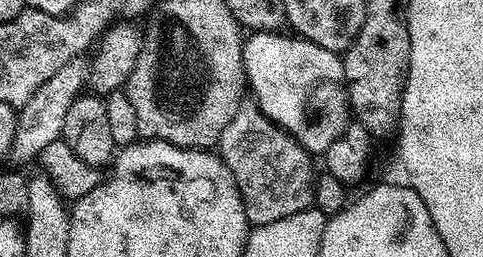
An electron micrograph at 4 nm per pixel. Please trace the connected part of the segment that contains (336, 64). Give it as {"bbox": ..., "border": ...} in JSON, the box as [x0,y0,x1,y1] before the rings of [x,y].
{"bbox":[244,31,350,154],"border":[[[279,31],[274,32],[252,32],[244,41],[244,74],[246,77],[247,87],[250,89],[251,99],[257,108],[264,115],[283,128],[285,132],[293,137],[309,154],[322,154],[330,146],[330,142],[334,142],[334,138],[338,138],[348,127],[350,123],[350,109],[348,107],[348,89],[344,86],[344,61],[339,55],[330,50],[326,50],[322,46],[318,46],[309,40],[302,40],[295,34],[287,34],[288,36],[280,36]]]}

